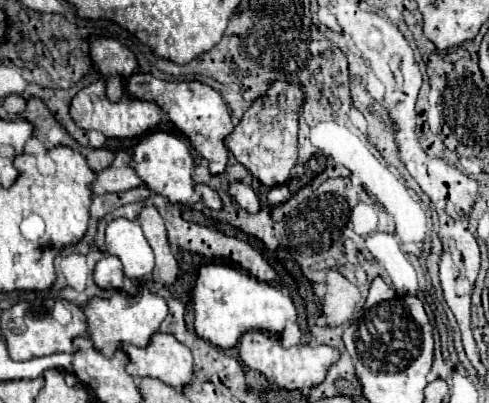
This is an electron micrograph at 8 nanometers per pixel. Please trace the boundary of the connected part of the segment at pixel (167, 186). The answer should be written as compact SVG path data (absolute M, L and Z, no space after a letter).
M154 131L146 137L142 137L136 147L132 149L132 169L142 179L144 187L150 191L168 197L170 203L182 203L182 205L194 205L200 201L200 195L194 191L192 183L192 171L194 171L194 159L182 139L178 139L172 133Z

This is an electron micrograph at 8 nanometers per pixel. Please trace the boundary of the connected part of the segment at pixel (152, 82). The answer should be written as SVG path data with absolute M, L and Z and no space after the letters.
M134 73L126 79L124 89L134 99L154 101L162 113L190 139L194 149L208 161L208 169L212 175L218 175L226 169L228 163L228 149L224 147L224 139L232 133L234 125L230 121L228 105L224 103L222 95L212 87L200 81L162 81L150 73Z

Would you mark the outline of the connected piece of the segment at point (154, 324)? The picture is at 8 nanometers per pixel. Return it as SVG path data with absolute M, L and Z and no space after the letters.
M148 289L140 295L140 299L132 305L126 305L126 297L122 293L112 293L112 297L92 297L82 311L88 319L88 337L96 345L96 351L100 351L104 357L112 357L112 353L118 349L120 343L132 343L138 347L146 347L150 341L150 335L158 331L160 323L168 315L168 305L162 297L150 293Z

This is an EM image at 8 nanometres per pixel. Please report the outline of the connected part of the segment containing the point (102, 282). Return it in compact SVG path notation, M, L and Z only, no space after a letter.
M106 255L96 263L94 269L94 281L102 289L118 289L118 291L134 291L134 285L126 281L124 287L124 273L122 273L122 263L114 255Z

